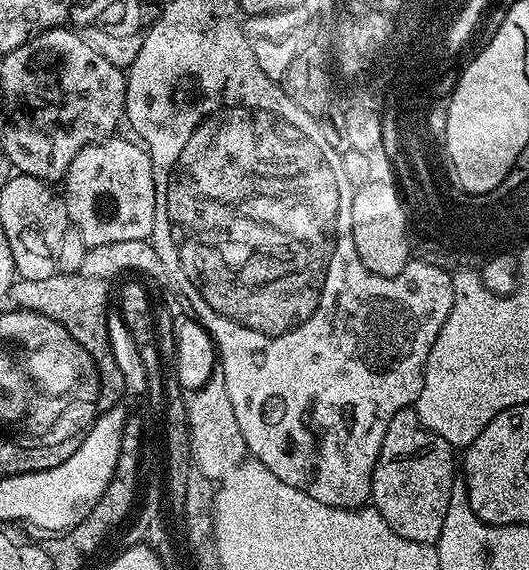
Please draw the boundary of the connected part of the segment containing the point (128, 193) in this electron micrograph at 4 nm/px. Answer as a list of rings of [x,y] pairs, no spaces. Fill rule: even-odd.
[[[106,138],[98,140],[95,144],[83,146],[79,154],[71,162],[71,166],[65,171],[63,181],[63,199],[67,210],[69,211],[69,223],[78,228],[79,233],[83,236],[83,242],[88,247],[102,246],[103,243],[130,241],[131,239],[149,240],[153,235],[153,219],[155,218],[155,178],[153,177],[153,163],[149,161],[148,151],[140,143],[132,144],[129,140],[117,140],[118,138]]]

